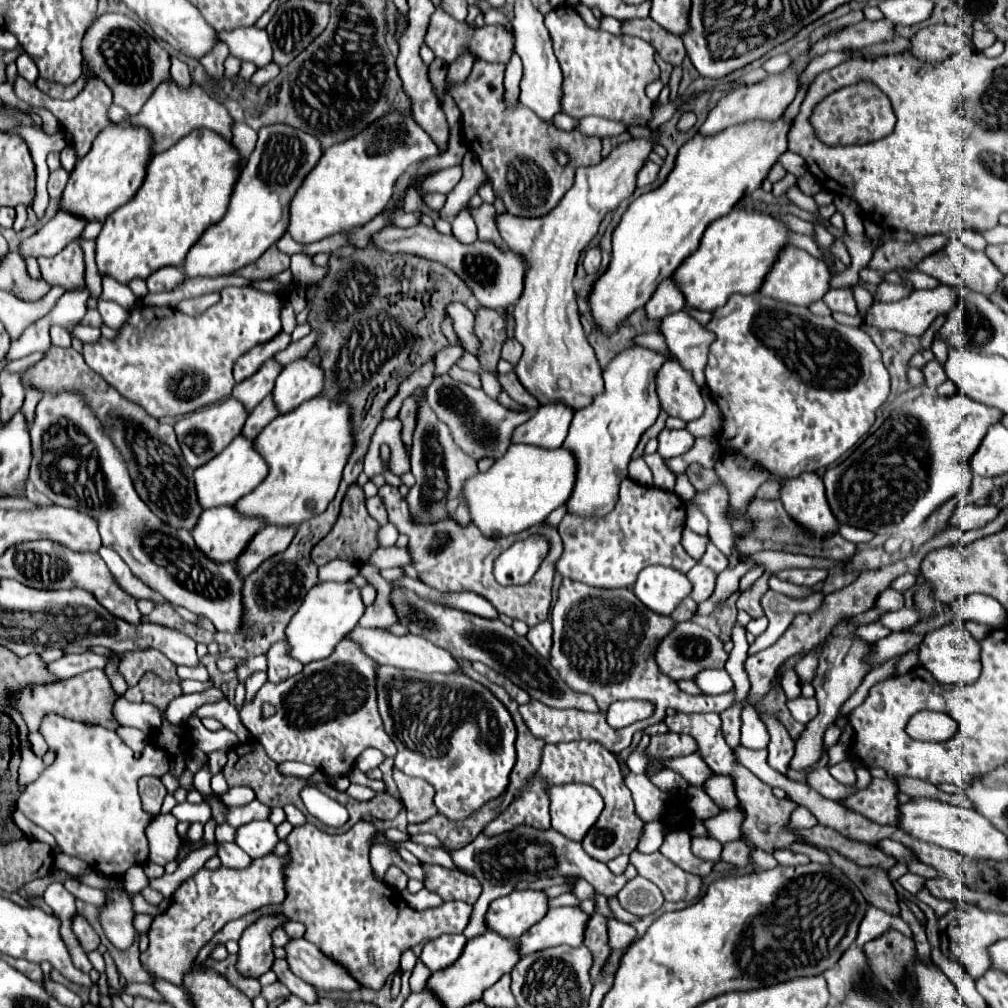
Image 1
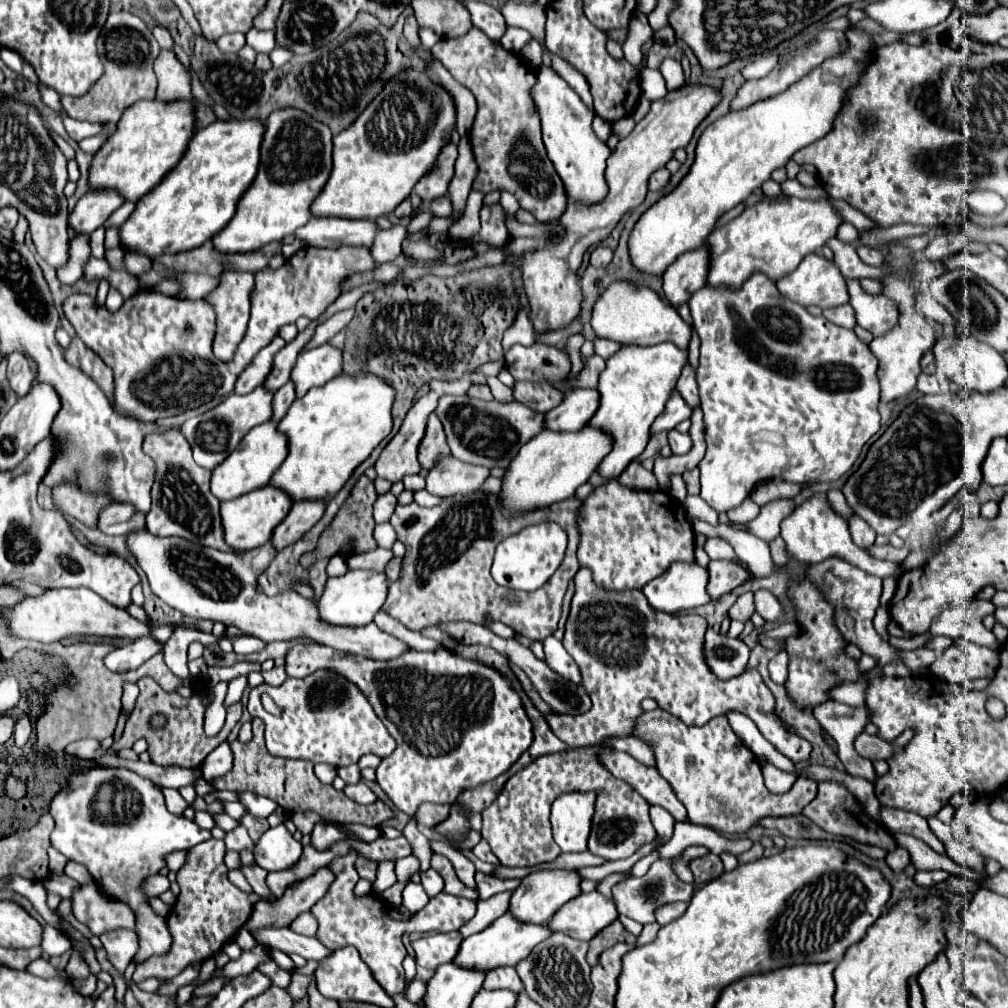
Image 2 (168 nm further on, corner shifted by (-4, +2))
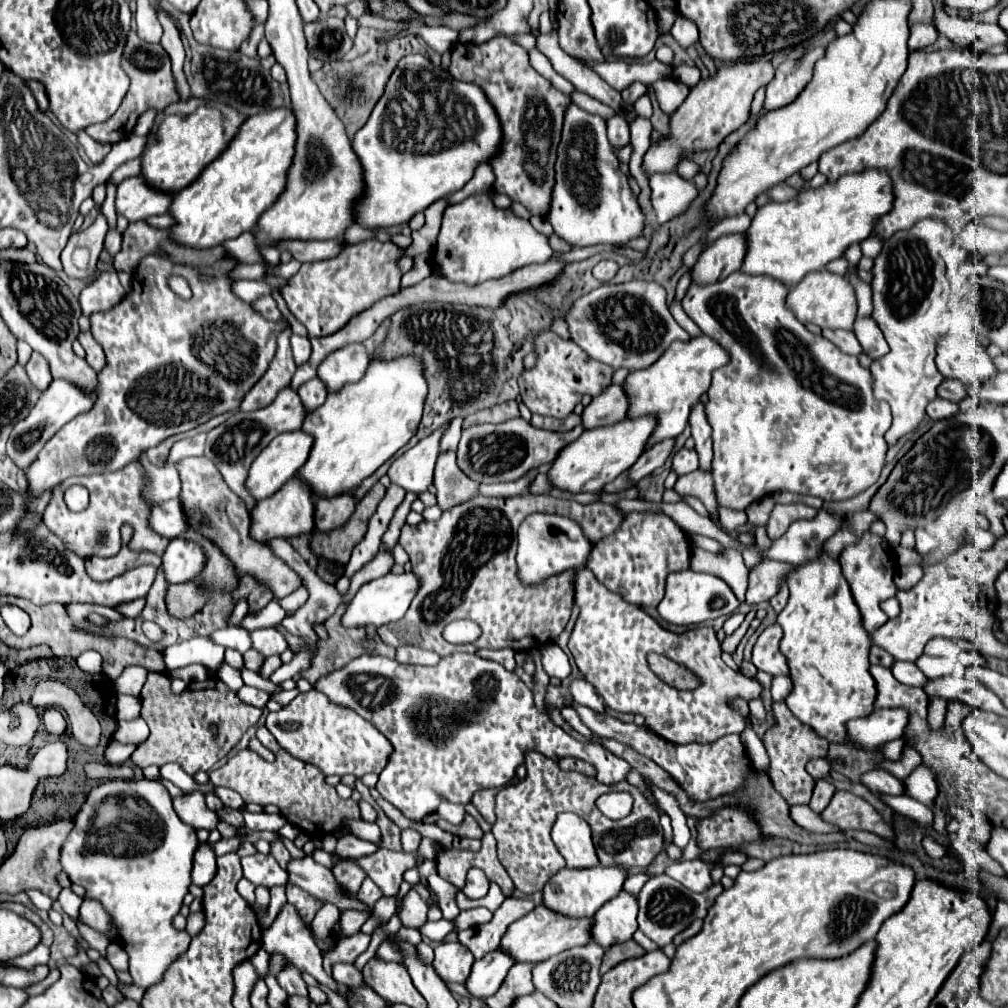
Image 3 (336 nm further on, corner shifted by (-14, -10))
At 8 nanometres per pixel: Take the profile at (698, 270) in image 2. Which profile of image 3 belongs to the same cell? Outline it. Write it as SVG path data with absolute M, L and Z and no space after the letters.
M746 232L720 236L700 254L696 266L692 268L692 280L698 284L710 284L726 278L734 270L740 270L746 248Z

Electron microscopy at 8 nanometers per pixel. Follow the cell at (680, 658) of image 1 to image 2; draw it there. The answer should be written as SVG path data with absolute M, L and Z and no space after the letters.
M708 628L704 642L704 658L708 666L714 668L718 674L728 674L730 668L742 668L748 664L750 648L744 644L742 638L726 638L720 632Z

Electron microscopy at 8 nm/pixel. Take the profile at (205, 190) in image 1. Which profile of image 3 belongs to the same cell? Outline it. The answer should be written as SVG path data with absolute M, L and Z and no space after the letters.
M276 108L262 112L258 116L250 116L242 124L238 136L220 154L220 158L216 158L210 166L206 166L204 172L196 178L196 182L192 182L174 196L174 202L170 206L170 214L176 220L176 224L170 228L172 238L184 246L212 248L222 244L224 240L238 238L242 232L254 230L260 214L268 210L276 202L276 198L286 190L288 182L286 174L294 158L294 142L296 142L296 118L292 108Z

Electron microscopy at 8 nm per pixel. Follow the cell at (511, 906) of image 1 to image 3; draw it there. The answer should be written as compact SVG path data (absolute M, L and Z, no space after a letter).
M592 866L592 868L562 868L558 874L550 878L550 882L544 886L544 904L552 908L554 912L572 916L572 918L584 918L594 916L608 900L612 900L624 886L624 880L628 878L628 868L624 866Z

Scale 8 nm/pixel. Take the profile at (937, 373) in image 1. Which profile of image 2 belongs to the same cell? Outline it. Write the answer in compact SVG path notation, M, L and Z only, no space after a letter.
M920 374L916 388L924 394L938 394L940 392L940 382L936 374Z

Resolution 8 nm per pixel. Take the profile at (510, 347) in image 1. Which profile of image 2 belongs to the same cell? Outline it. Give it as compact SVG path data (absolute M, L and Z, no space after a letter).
M514 344L506 352L506 364L514 380L528 382L556 382L570 372L568 356L546 344Z

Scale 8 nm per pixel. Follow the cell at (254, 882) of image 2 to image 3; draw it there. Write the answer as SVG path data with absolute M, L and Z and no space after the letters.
M286 904L286 906L282 908L282 912L278 914L278 918L274 920L274 924L272 924L268 930L264 930L264 934L262 934L262 948L264 948L266 952L280 952L280 954L284 954L290 964L294 964L294 966L298 966L300 970L312 974L320 984L328 986L332 992L338 992L338 982L324 972L320 948L314 944L310 932L306 930L304 920L300 918L300 914L296 912L294 906Z

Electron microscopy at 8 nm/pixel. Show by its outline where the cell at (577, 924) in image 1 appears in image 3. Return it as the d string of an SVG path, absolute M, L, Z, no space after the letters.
M622 890L616 898L606 902L606 906L598 910L598 914L594 914L592 928L594 940L602 948L630 940L638 928L636 914L638 914L638 898Z

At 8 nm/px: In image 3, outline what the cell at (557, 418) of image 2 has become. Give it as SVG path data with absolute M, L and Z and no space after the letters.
M612 384L604 394L596 396L590 406L584 408L582 424L586 430L596 426L614 424L626 418L628 414L628 396L624 392L622 384Z

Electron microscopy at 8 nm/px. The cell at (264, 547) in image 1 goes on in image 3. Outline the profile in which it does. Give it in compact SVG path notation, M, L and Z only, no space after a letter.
M352 492L334 496L334 498L318 498L316 500L316 530L328 532L342 526L354 512L356 498Z

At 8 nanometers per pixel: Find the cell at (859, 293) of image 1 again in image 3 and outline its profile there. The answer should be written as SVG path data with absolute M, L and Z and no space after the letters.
M848 272L848 280L854 284L856 298L858 298L858 318L866 318L872 312L872 296L870 296L870 286L858 280L852 272Z

